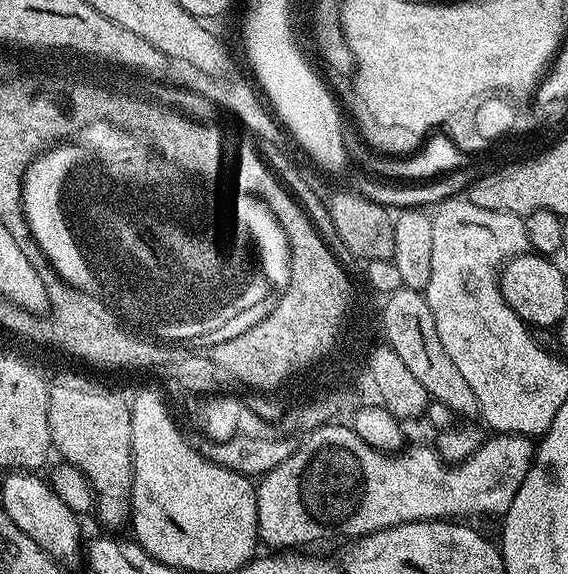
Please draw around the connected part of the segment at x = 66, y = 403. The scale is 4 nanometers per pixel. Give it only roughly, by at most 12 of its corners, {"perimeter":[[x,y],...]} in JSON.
{"perimeter":[[80,373],[49,382],[56,453],[126,525],[131,406]]}

